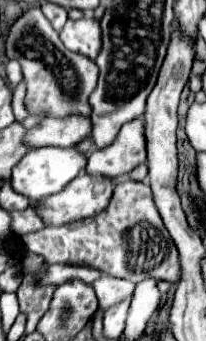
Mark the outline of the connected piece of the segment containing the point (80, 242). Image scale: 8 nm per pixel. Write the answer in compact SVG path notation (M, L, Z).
M117 181L111 201L101 213L63 227L45 227L35 233L27 233L27 237L21 237L21 243L23 249L29 251L31 247L33 253L43 255L47 263L87 263L107 275L129 279L133 283L141 283L149 277L157 281L165 279L169 283L179 279L179 255L175 251L175 243L171 243L171 237L155 211L151 189L145 181Z

